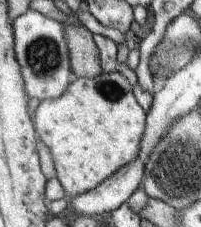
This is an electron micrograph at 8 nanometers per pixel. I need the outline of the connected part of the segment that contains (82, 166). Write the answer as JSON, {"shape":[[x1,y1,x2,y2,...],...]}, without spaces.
{"shape":[[118,71,103,73,98,78,78,78,66,87,61,97,42,101,34,111,35,132,52,153,56,178,62,183,68,202,80,193,95,189,120,167,130,165,130,161,138,157,142,135,146,131,146,113,138,104,133,91,128,79]]}

